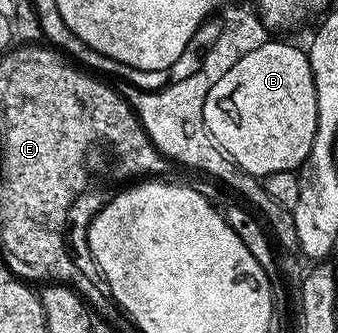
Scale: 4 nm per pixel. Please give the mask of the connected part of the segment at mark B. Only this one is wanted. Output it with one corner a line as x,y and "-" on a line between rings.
266,39
263,46
257,50
252,50
251,54
246,54
239,61
235,62
231,70
227,70
223,78
210,83
207,102
203,102
203,122
207,122
207,130
211,138
226,154
237,163
237,167
247,170
252,176
264,178
267,174
275,174
279,170
297,170
307,158
311,150
311,142
315,138
315,126
317,125
317,103
315,102
315,78
311,70
309,53
304,47
296,48
293,44
284,44
281,40

